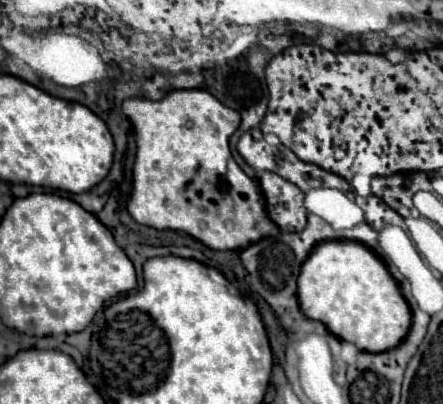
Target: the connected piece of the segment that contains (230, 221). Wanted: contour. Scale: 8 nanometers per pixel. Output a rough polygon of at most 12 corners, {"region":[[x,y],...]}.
{"region":[[206,90],[122,104],[128,212],[212,250],[274,226]]}

